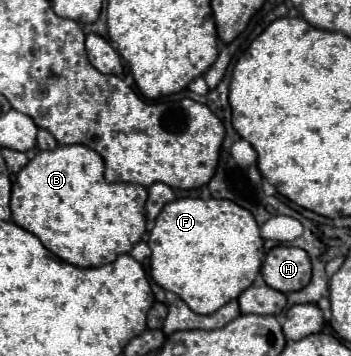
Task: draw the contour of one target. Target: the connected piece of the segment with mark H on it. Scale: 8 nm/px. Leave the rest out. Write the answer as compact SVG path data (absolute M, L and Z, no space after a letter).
M277 245L267 253L261 275L265 283L277 291L299 291L311 281L309 255L299 247Z

